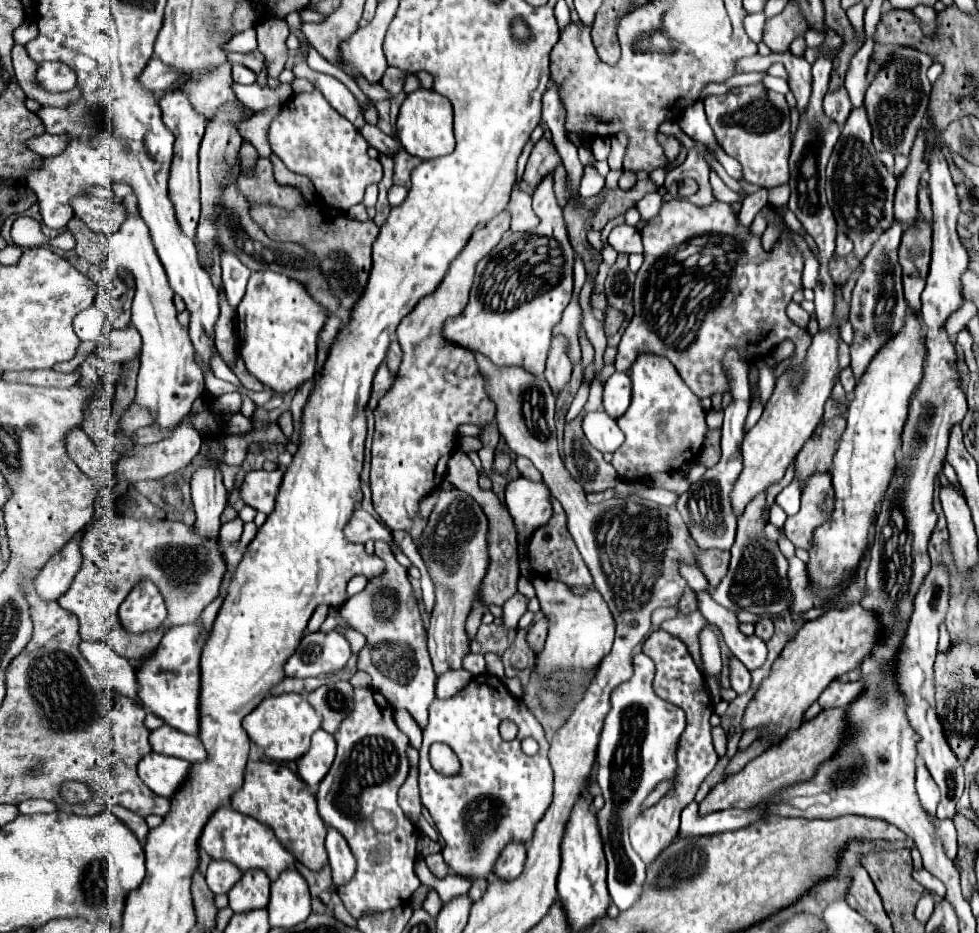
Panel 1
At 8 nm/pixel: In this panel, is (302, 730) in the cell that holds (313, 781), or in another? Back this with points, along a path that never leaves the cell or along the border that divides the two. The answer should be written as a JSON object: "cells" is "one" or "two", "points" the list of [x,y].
{"cells":"two","points":[[296,761],[299,760],[301,756],[304,756],[309,751],[310,741],[312,740],[313,734],[317,730],[322,729]]}

